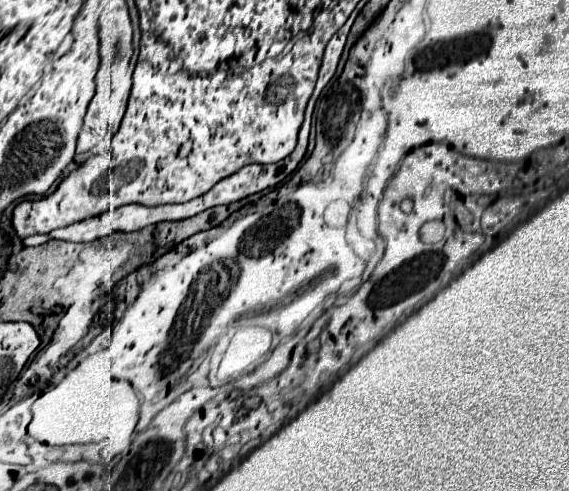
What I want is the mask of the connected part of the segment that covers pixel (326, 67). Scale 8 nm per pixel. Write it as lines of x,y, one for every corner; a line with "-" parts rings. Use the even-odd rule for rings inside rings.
350,22
344,24
332,36
332,40
328,42
326,52
324,52
324,60
322,60
322,66
320,66
320,76
318,76
318,82
316,82
316,92
320,92
330,82
330,78
334,76
334,72
338,68
338,62
340,62
340,56
342,56
342,50
344,50
344,44
346,44
348,32
350,32

